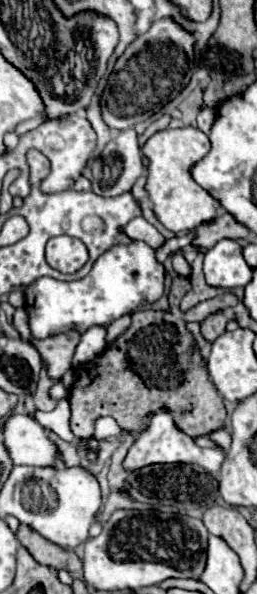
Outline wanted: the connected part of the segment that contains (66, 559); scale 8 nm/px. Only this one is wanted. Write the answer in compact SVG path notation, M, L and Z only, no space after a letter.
M20 525L16 537L32 553L32 557L36 557L36 561L40 561L42 565L48 565L54 569L66 569L66 571L82 569L82 561L78 559L78 555L74 551L50 543L48 539L40 537L40 533L36 533L28 525Z

